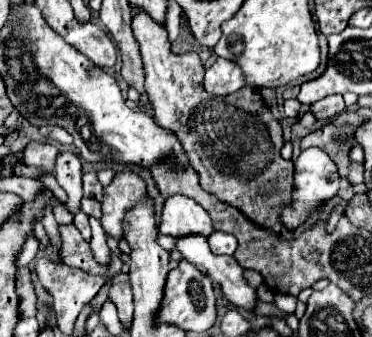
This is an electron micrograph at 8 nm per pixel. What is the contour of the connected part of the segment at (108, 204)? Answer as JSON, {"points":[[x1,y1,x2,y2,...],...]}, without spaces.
{"points":[[132,171,116,173,114,181,104,187,104,201,102,201,102,227,114,239,124,239,124,217,128,209,136,203,142,203,146,197,144,181,134,175]]}

